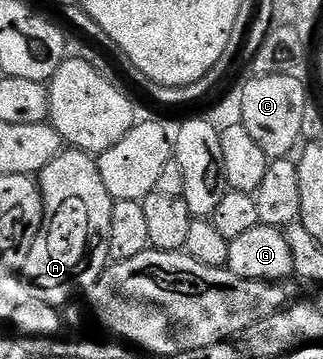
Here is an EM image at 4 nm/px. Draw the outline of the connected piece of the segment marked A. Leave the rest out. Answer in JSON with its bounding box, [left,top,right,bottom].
[20,149,115,308]

